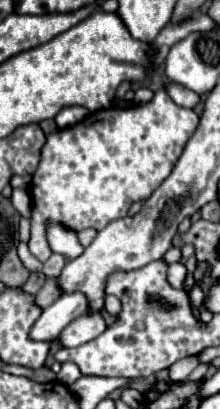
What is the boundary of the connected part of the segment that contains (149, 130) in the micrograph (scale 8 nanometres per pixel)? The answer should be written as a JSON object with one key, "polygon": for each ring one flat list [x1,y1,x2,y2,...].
{"polygon":[[160,89,146,105,102,109,68,129,48,135,30,185,34,199,30,253,42,263,52,255,44,235,50,221,72,231,88,227,100,231,108,223,126,217,132,203,148,199,170,175,188,139,194,135,198,121,192,109,176,105,170,95]]}

